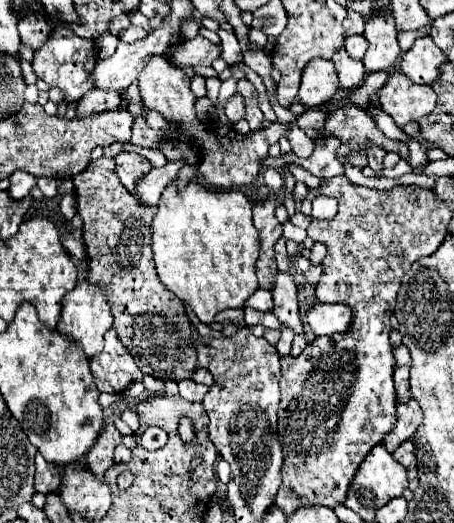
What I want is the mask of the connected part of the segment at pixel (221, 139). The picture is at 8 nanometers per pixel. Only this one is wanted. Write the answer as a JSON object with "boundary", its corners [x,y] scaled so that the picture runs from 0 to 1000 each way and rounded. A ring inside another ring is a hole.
{"boundary":[[[341,109],[341,113],[333,113],[333,120],[324,120],[324,128],[315,132],[315,147],[306,147],[306,170],[311,170],[311,201],[324,212],[355,216],[381,243],[372,250],[333,247],[324,239],[319,224],[306,220],[293,231],[284,273],[306,277],[306,281],[328,281],[328,285],[350,285],[355,273],[407,273],[407,277],[430,281],[438,289],[438,304],[443,304],[438,308],[443,338],[452,346],[452,354],[465,361],[548,358],[575,327],[575,308],[588,304],[593,277],[610,273],[619,266],[619,258],[632,254],[632,243],[615,239],[615,235],[601,235],[588,247],[553,250],[548,258],[526,258],[509,235],[478,239],[474,231],[469,235],[443,231],[430,216],[434,185],[416,166],[416,151],[412,151],[407,136],[377,128],[377,120],[363,117],[363,109]]]}

